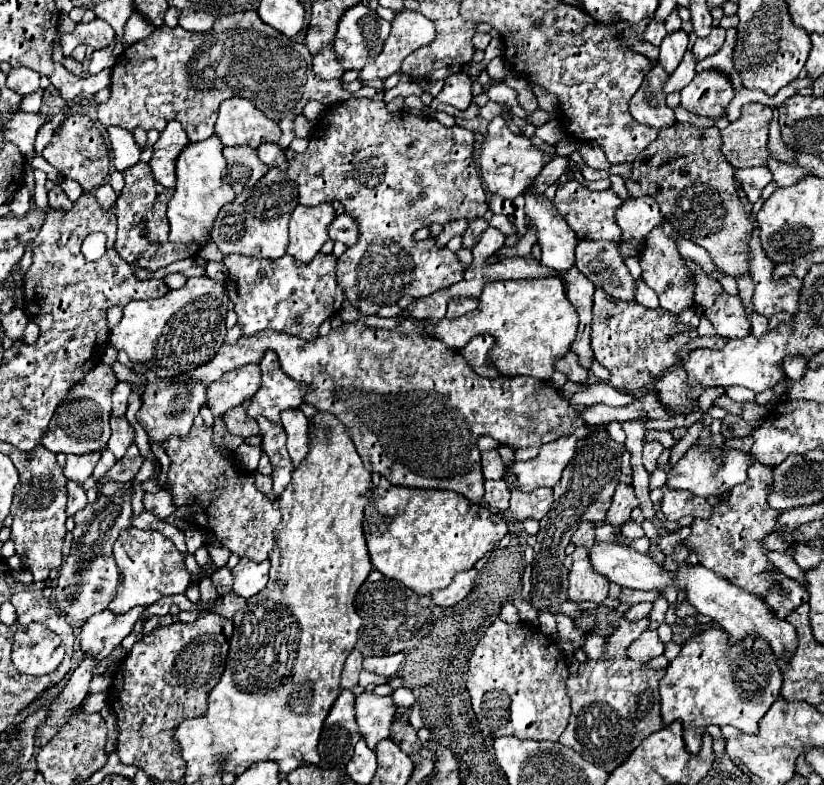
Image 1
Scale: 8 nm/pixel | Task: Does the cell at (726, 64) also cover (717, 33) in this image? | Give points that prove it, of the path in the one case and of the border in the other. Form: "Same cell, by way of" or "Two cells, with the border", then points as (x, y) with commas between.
Two cells, with the border (698, 62), (706, 59), (709, 55), (714, 55), (721, 49), (726, 39), (726, 30)

